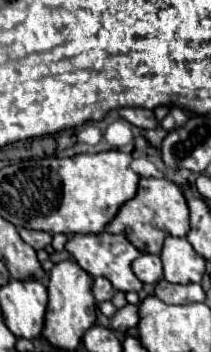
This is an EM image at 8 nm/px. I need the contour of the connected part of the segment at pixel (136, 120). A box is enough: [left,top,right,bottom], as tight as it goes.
[119,107,157,129]

